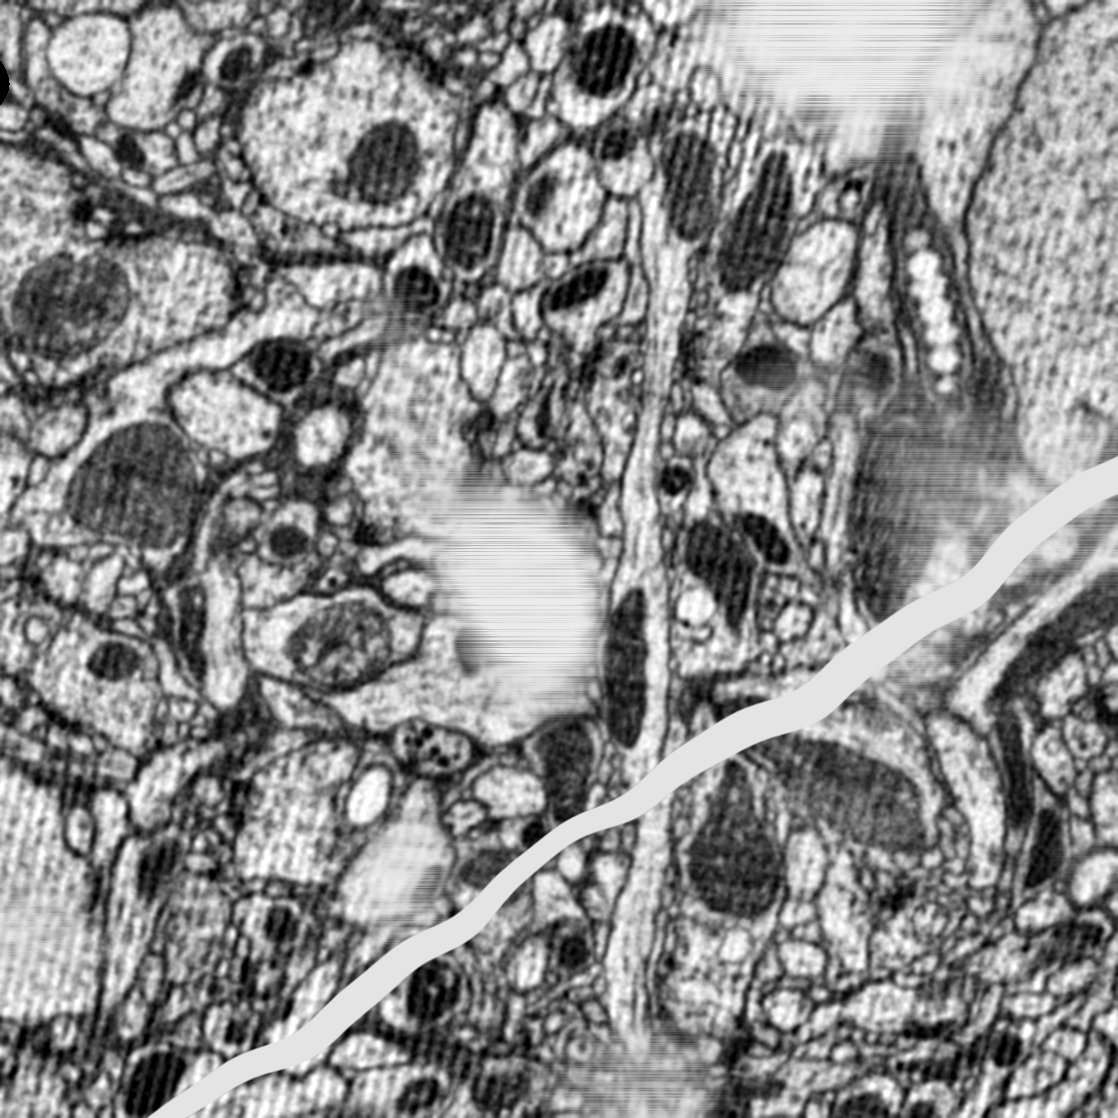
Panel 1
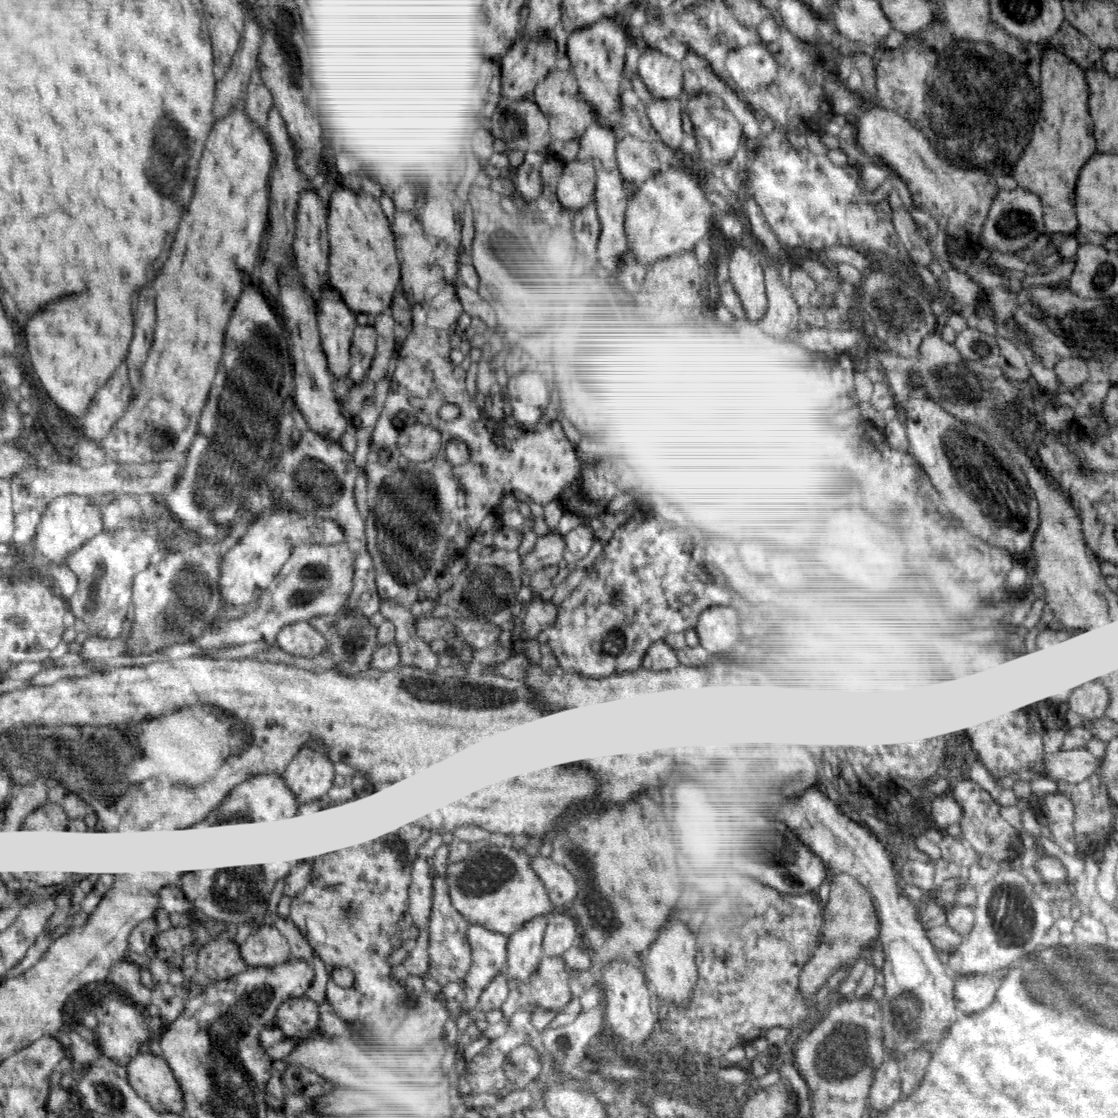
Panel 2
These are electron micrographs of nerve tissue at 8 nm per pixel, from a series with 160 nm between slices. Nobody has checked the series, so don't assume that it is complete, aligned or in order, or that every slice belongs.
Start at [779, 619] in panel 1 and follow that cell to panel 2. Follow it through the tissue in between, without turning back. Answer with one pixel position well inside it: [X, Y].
[300, 639]

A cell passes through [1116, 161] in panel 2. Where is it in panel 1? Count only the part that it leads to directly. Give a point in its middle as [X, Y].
[87, 54]

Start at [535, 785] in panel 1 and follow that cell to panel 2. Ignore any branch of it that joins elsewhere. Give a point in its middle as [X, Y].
[494, 887]

